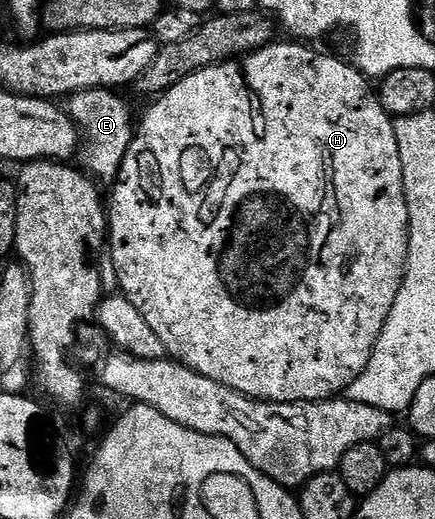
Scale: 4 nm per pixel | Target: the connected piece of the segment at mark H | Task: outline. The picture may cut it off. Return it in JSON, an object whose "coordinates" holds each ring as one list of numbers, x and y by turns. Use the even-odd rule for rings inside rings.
{"coordinates":[[275,41,275,42,272,42,272,43,269,43,269,45,268,45,268,46,266,46,266,47,265,47,265,48,264,48,264,49,260,49,260,50,259,50,259,51,257,51,257,52,256,52,256,53,252,53,252,54,251,54,251,55,243,55,243,56,242,56,242,58,240,58,240,59,232,59,232,60,230,60,230,62,228,62,228,63,220,63,220,64,218,64,218,66,216,66,216,67,209,67,209,68,208,68,208,69,200,69,200,70,199,70,199,71,197,71,197,72,196,72,196,73,192,73,192,74,191,74,191,75,189,75,189,76,188,76,188,77,184,77,184,78,183,78,183,79,181,79,181,81,180,81,180,82,179,82,179,83,178,83,178,84,176,84,176,85,175,85,175,86,174,86,174,87,173,87,173,88,172,88,172,89,168,89,168,90,167,90,167,91,165,91,165,92,164,92,164,93,163,93,163,95,160,95,160,96,157,96,157,98,155,98,155,99,154,99,154,100,153,100,153,102,151,102,151,103,154,103,154,104,152,104,152,105,151,105,151,107,150,107,150,108,148,108,148,109,147,109,147,111,146,111,146,116,144,116,144,117,143,117,143,119,142,119,142,116,141,116,141,119,140,119,140,122,139,122,139,123,138,123,138,124,137,124,137,127,136,127,136,130,135,130,135,132,134,132,134,140,133,140,133,141,132,141,132,145,131,145,131,146,130,146,130,148,129,148,129,149,128,149,128,153,127,153,127,154,126,154,126,156,125,156,125,157,124,157,124,161,123,161,123,162,122,162,122,172,121,172,121,173,119,173,119,175,118,175,118,178,117,178,117,180,116,180,116,182,115,182,115,183,114,183,114,184,113,184,113,187,112,187,112,190,114,190,114,192,112,192,112,193,111,193,111,195,108,195,108,251,109,251,109,247,110,247,110,259,111,259,111,261,112,261,112,262,114,262,114,271,115,271,115,273,116,273,116,274,118,274,118,283,119,283,119,285,120,285,120,286,122,286,122,287,119,287,119,288,120,288,120,291,121,291,121,294,123,294,123,295,125,295,125,296,126,296,126,299,127,299,127,300,128,300,128,301,132,301,132,305,136,305,136,309,140,309,140,317,144,317,144,321,148,321,148,325,152,325,152,333,156,333,156,337,160,337,160,341,161,341,161,342,162,342,162,344,164,344,164,346,166,346,166,353,167,353,167,356,169,356,169,358,171,358,171,359,173,359,173,360,175,360,175,361,177,361,177,362,180,362,180,363,183,363,183,364,184,364,184,366,185,366,185,367,187,367,187,368,188,368,188,369,192,369,192,370,193,370,193,371,195,371,195,372,196,372,196,373,200,373,200,374,201,374,201,375,203,375,203,376,204,376,204,377,212,377,212,381,216,381,216,382,217,382,217,383,222,383,222,384,224,384,224,386,226,386,226,387,227,387,227,388,228,388,228,389,232,389,232,390,233,390,233,391,239,391,239,393,240,393,240,394,241,394,241,395,246,395,246,396,248,396,248,397,249,397,249,398,250,398,250,399,263,399,263,401,265,401,265,403,317,403,317,402,319,402,319,401,321,401,321,400,323,400,323,399,333,399,333,398,335,398,335,397,338,397,338,396,341,396,341,395,342,395,342,394,343,394,343,392,345,392,345,390,346,390,346,388,347,388,347,387,350,387,350,386,351,386,351,385,352,385,352,381,356,381,356,377,360,377,360,373,361,373,361,372,362,372,362,371,363,371,363,369,364,369,364,368,365,368,365,367,366,367,366,366,367,366,367,365,368,365,368,361,369,361,369,360,370,360,370,358,371,358,371,357,372,357,372,353,373,353,373,352,374,352,374,350,375,350,375,349,376,349,376,341,377,341,377,340,378,340,378,338,379,338,379,337,380,337,380,333,381,333,381,332,382,332,382,330,383,330,383,329,384,329,384,325,385,325,385,324,386,324,386,322,387,322,387,321,388,321,388,315,389,315,389,314,390,314,390,313,392,313,392,305,396,305,396,295,397,295,397,294,398,294,398,293,400,293,400,285,401,285,401,284,402,284,402,282,403,282,403,281,404,281,404,277,405,277,405,276,406,276,406,262,407,262,407,261,408,261,408,245,409,245,409,244,410,244,410,214,409,214,409,213,408,213,408,205,407,205,407,204,406,204,406,186,405,186,405,185,404,185,404,169,403,169,403,168,402,168,402,166,401,166,401,165,400,165,400,145,396,145,396,129,395,129,395,128,394,128,394,119,393,119,393,118,392,118,392,116,390,116,390,115,389,115,389,114,388,114,388,113,387,113,387,112,386,112,386,111,385,111,385,109,383,109,383,107,382,107,382,102,381,102,381,101,379,101,379,99,378,99,378,96,377,96,377,94,376,94,376,91,375,91,375,88,374,88,374,87,373,87,373,86,372,86,372,83,371,83,371,80,369,80,369,79,367,79,367,78,366,78,366,76,365,76,365,75,363,75,363,74,362,74,362,72,361,72,361,71,359,71,359,70,358,70,358,68,357,68,357,67,355,67,355,66,354,66,354,64,353,64,353,62,350,62,350,61,347,61,347,60,346,60,346,63,345,63,345,61,344,61,344,60,342,60,342,59,333,59,333,57,332,57,332,56,330,56,330,55,321,55,321,53,320,53,320,52,318,52,318,51,313,51,313,49,312,49,312,48,310,48,310,47,313,47,313,46,310,46,310,45,303,45,303,44,302,44,302,43,301,43,301,42,298,42,298,41,286,41,286,42,290,42,290,43,281,43,281,41]]}

